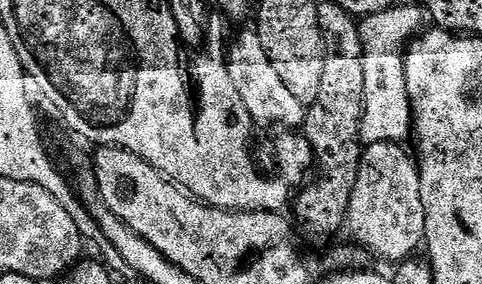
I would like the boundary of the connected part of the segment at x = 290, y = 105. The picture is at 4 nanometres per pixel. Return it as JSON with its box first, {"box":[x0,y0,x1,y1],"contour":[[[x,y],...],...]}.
{"box":[226,30,306,130],"contour":[[[255,30],[242,33],[233,42],[232,48],[230,44],[226,52],[226,63],[230,78],[234,78],[234,86],[238,86],[252,121],[257,125],[280,124],[276,126],[284,130],[296,130],[303,125],[306,105],[298,102],[286,82],[282,82],[282,74],[278,74],[274,62],[270,62],[266,50],[262,50],[262,38]]]}

